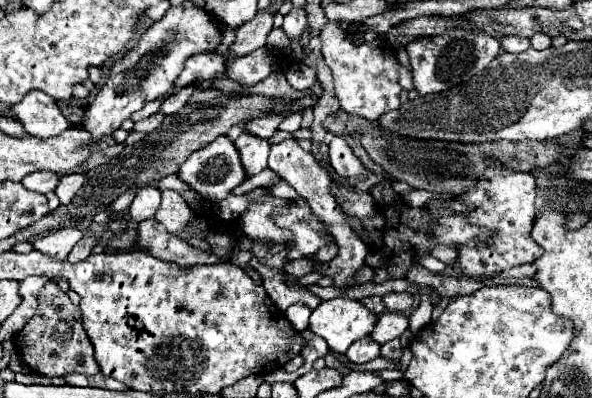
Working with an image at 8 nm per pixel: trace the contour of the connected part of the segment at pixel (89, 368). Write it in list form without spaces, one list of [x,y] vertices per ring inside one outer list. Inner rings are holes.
[[[49,280],[39,292],[39,306],[35,316],[25,324],[19,336],[19,352],[25,364],[43,376],[65,376],[65,374],[85,374],[93,376],[99,372],[99,364],[93,354],[93,344],[81,324],[79,306],[75,306],[69,296],[57,286],[55,280]]]

